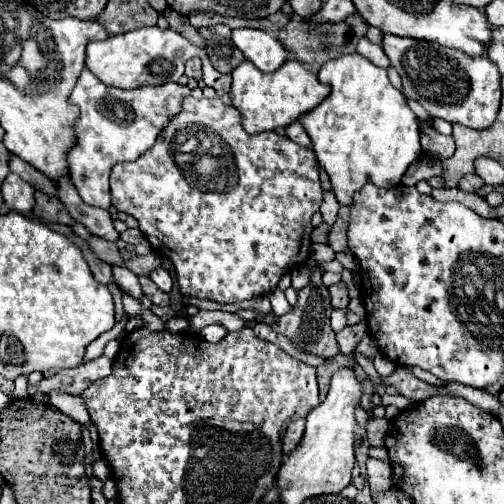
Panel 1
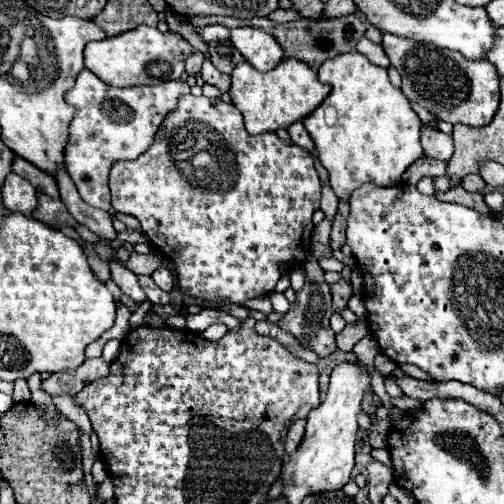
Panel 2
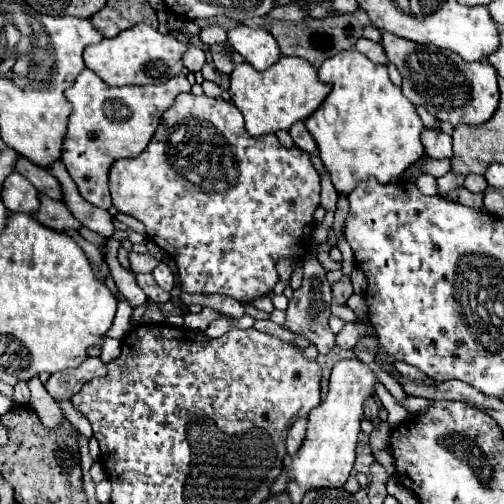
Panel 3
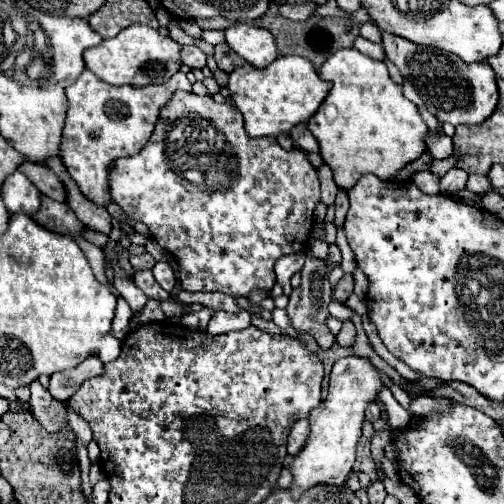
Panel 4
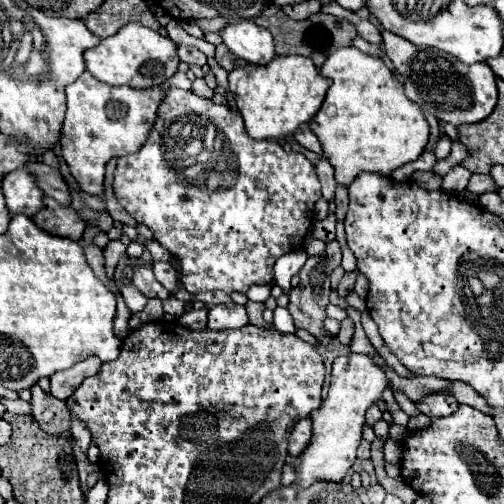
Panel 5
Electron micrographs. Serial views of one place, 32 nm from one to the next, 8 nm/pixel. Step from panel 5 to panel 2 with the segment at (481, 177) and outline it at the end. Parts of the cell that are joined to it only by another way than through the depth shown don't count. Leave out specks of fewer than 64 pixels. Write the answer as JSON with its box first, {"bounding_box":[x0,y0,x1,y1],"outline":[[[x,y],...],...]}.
{"bounding_box":[462,174,486,192],"outline":[[[468,174],[462,178],[462,188],[466,188],[468,192],[482,192],[486,188],[486,182],[480,174]]]}

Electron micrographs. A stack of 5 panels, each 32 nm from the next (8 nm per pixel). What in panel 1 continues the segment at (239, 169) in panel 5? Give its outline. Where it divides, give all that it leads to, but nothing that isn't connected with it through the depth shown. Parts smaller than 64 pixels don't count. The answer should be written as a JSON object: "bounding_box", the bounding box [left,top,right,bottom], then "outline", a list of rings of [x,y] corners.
{"bounding_box":[110,96,322,304],"outline":[[[192,96],[184,98],[182,110],[166,124],[166,128],[156,138],[156,144],[148,152],[144,152],[134,162],[120,162],[112,168],[110,190],[112,190],[112,206],[118,212],[126,212],[126,214],[134,216],[140,222],[140,230],[144,232],[144,236],[148,238],[152,248],[172,260],[182,294],[194,296],[194,298],[204,298],[204,300],[216,300],[222,304],[242,302],[242,300],[248,300],[254,296],[264,296],[268,292],[274,292],[282,274],[290,272],[294,266],[304,264],[310,256],[310,234],[312,234],[310,218],[314,212],[318,212],[318,208],[322,204],[322,186],[320,186],[316,156],[310,148],[302,148],[296,142],[278,136],[276,132],[248,134],[242,128],[242,116],[234,106],[224,104],[220,98],[208,100],[208,98],[192,98]]]}

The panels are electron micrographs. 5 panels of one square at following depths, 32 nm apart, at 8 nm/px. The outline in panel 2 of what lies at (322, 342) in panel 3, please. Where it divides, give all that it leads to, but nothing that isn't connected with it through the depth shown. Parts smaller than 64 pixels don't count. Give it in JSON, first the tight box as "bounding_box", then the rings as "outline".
{"bounding_box":[280,256,336,356],"outline":[[[310,256],[304,262],[304,270],[306,270],[306,282],[304,288],[296,292],[296,300],[290,304],[290,310],[284,314],[280,328],[292,332],[298,340],[304,342],[306,348],[312,348],[318,356],[328,356],[336,350],[336,342],[334,342],[334,332],[330,328],[330,316],[332,316],[332,294],[330,294],[330,286],[324,280],[324,270],[320,268],[318,260],[314,256]]]}

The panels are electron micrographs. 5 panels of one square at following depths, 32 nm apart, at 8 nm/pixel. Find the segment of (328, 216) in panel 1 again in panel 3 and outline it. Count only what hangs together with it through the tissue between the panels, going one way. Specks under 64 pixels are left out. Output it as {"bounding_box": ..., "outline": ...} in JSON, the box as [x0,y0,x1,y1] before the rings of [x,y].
{"bounding_box":[320,170,338,210],"outline":[[[326,170],[322,176],[320,176],[320,182],[322,182],[322,206],[326,210],[336,210],[336,198],[338,198],[338,192],[330,180],[330,172]]]}

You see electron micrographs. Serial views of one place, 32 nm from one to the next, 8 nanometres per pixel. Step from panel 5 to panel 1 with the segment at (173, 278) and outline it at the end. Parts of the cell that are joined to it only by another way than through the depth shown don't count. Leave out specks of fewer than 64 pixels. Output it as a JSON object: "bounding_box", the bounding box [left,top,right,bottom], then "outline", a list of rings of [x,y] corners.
{"bounding_box":[150,268,172,292],"outline":[[[156,268],[156,270],[150,274],[150,278],[154,280],[154,284],[156,284],[160,290],[170,292],[170,288],[172,288],[172,276],[170,276],[170,272],[168,272],[166,268]]]}

